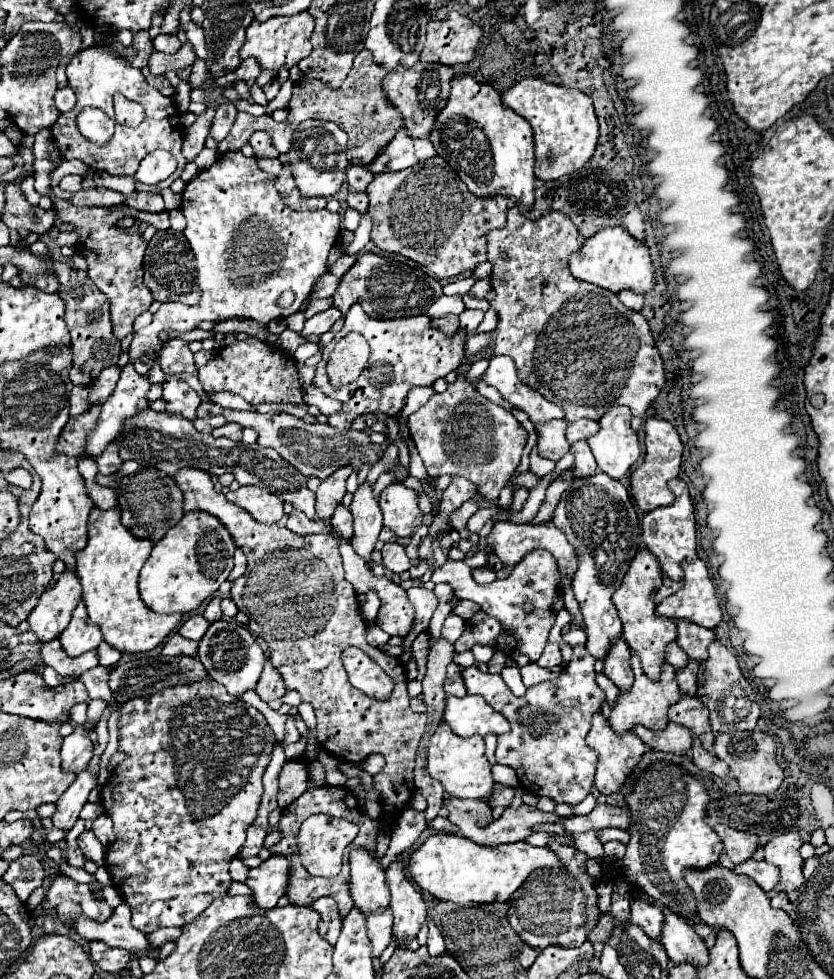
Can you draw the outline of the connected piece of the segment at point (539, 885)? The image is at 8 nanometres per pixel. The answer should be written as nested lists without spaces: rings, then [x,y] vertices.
[[[550,839],[548,847],[558,855],[562,865],[530,873],[508,901],[508,921],[516,935],[520,935],[532,949],[546,949],[550,945],[578,947],[588,939],[588,933],[600,919],[598,893],[594,889],[596,879],[586,873],[586,853],[570,845],[560,845],[556,839]]]

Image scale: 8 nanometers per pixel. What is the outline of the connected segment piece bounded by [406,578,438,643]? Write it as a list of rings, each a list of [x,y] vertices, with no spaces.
[[[415,579],[418,585],[406,590],[408,599],[415,610],[414,629],[410,631],[406,643],[410,643],[418,633],[424,633],[428,629],[428,621],[432,617],[434,607],[438,605],[438,597],[430,589],[421,586],[422,580]]]

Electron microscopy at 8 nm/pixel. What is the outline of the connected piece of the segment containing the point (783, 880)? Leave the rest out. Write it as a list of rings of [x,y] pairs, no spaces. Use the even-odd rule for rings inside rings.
[[[788,831],[782,835],[776,835],[764,845],[764,861],[776,865],[780,869],[780,885],[778,891],[794,891],[804,883],[802,877],[802,857],[800,849],[802,839],[796,831]]]

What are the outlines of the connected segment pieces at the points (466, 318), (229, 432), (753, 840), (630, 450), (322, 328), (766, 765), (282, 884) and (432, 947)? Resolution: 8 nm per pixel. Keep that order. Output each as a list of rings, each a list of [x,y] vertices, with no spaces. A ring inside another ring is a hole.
[[[466,309],[466,311],[459,316],[460,327],[462,327],[466,334],[473,332],[483,321],[484,314],[485,312],[483,311],[472,311],[472,309]]]
[[[228,423],[212,431],[212,437],[228,437],[232,441],[242,441],[242,427],[238,423]]]
[[[714,825],[714,831],[718,833],[720,841],[724,843],[726,855],[730,857],[732,865],[738,865],[738,863],[742,863],[742,861],[746,861],[746,859],[750,859],[754,855],[756,845],[758,845],[756,835],[736,831],[736,829],[730,829],[726,825]]]
[[[616,405],[602,415],[598,425],[600,429],[588,437],[588,445],[600,471],[612,479],[622,479],[640,457],[640,441],[630,427],[630,409]]]
[[[330,307],[328,311],[322,311],[314,317],[310,317],[302,329],[302,337],[310,343],[320,343],[320,335],[328,333],[336,319],[340,319],[342,313],[336,307]]]
[[[734,731],[734,733],[718,733],[714,753],[718,759],[722,759],[732,775],[736,777],[742,793],[748,795],[772,795],[778,791],[778,787],[784,781],[784,771],[774,759],[776,743],[770,735],[758,733],[758,731]]]
[[[270,857],[260,867],[248,873],[246,885],[252,889],[252,899],[260,909],[276,907],[278,899],[286,893],[288,861],[286,857]]]
[[[428,919],[428,953],[432,957],[440,957],[446,951],[445,941],[440,927],[432,919]]]

